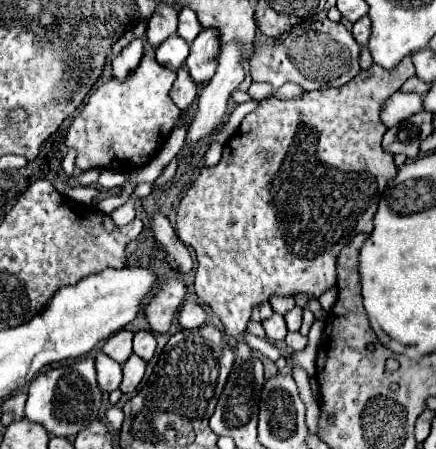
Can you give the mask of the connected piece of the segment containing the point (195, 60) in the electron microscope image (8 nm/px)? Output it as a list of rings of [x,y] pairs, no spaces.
[[[202,29],[194,43],[190,45],[190,55],[186,67],[196,85],[202,85],[212,79],[220,51],[220,35],[216,29]]]

